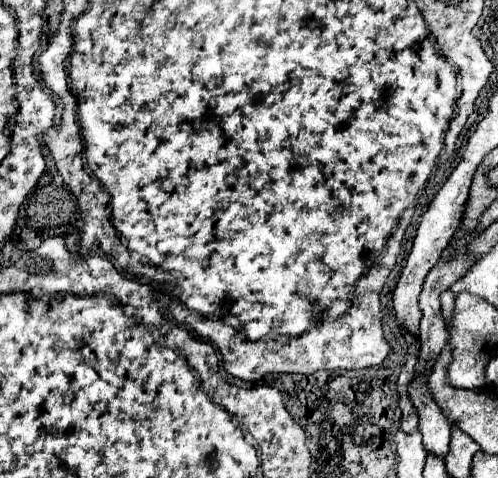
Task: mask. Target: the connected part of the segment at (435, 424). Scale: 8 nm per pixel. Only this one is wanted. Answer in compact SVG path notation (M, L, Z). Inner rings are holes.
M423 368L419 372L419 378L415 378L409 386L409 396L419 412L419 430L423 434L423 446L427 452L433 452L437 456L445 456L449 450L449 438L451 438L451 426L449 418L443 414L439 404L433 400L427 378L431 374L431 368Z

